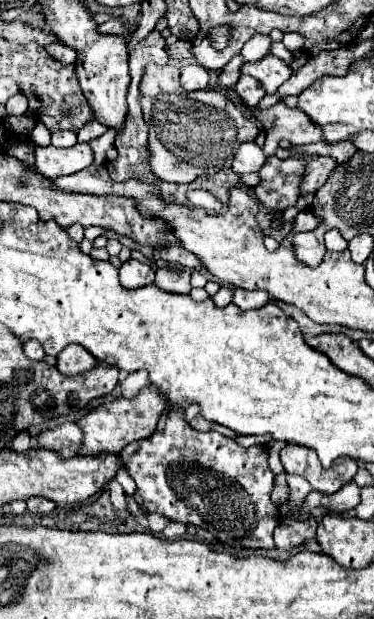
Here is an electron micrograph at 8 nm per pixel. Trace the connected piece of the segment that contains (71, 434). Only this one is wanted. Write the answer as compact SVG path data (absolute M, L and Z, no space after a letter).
M64 423L54 429L46 429L34 437L36 447L52 449L60 453L60 457L70 459L76 455L82 441L82 431L76 427L76 423Z

